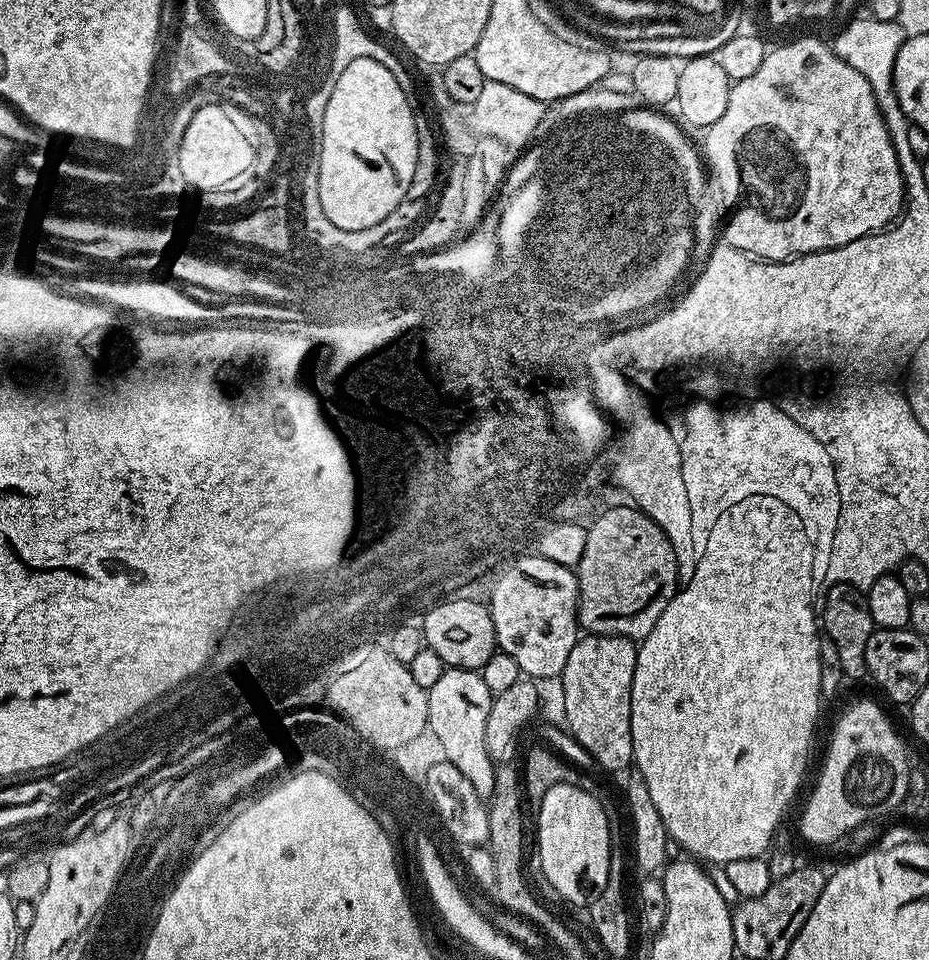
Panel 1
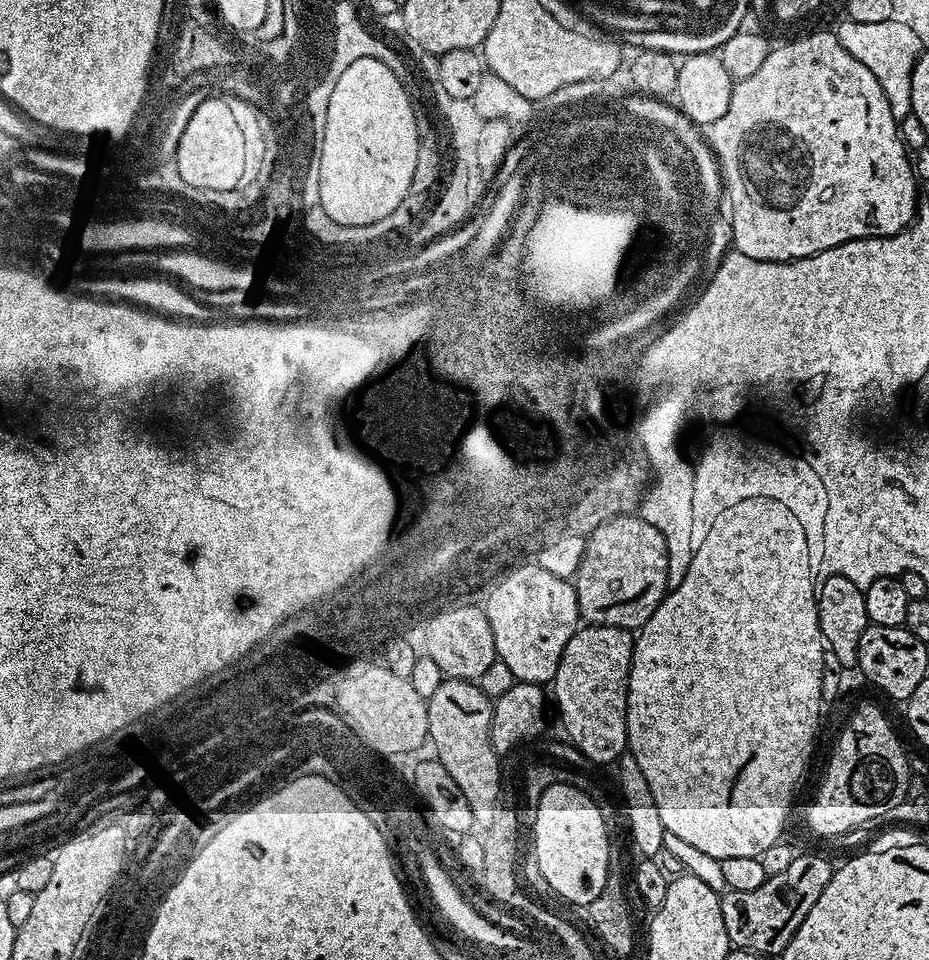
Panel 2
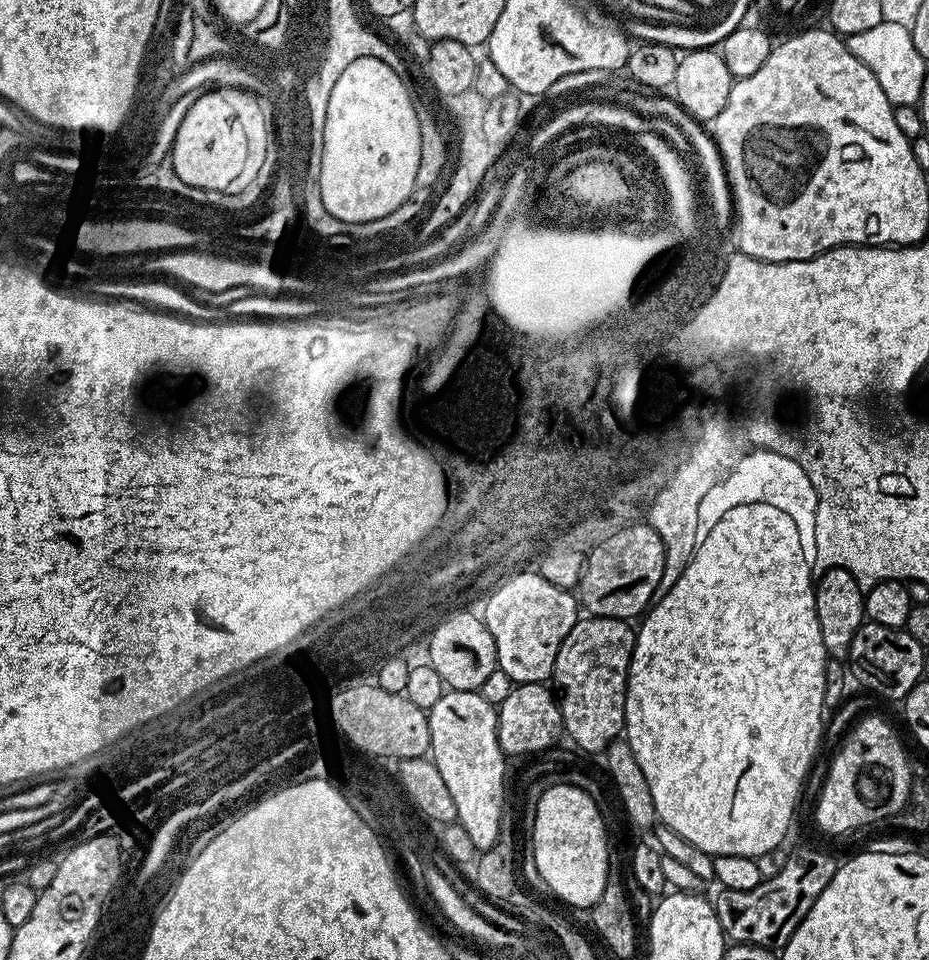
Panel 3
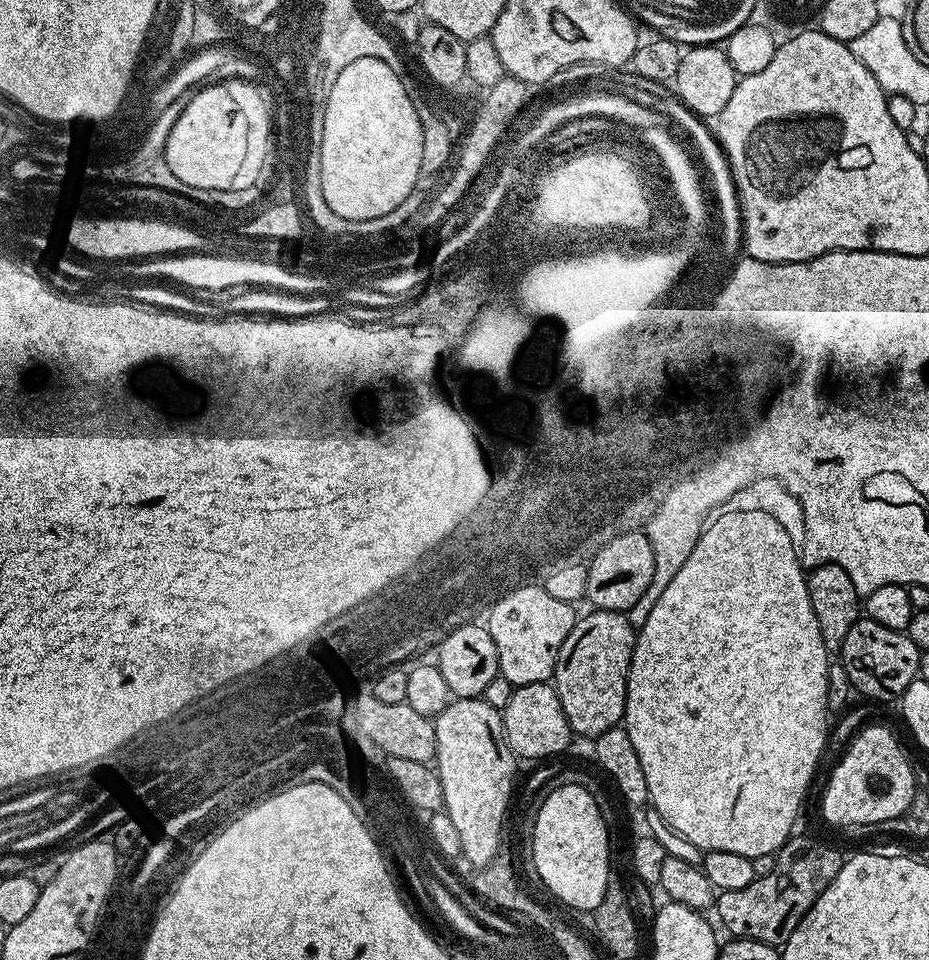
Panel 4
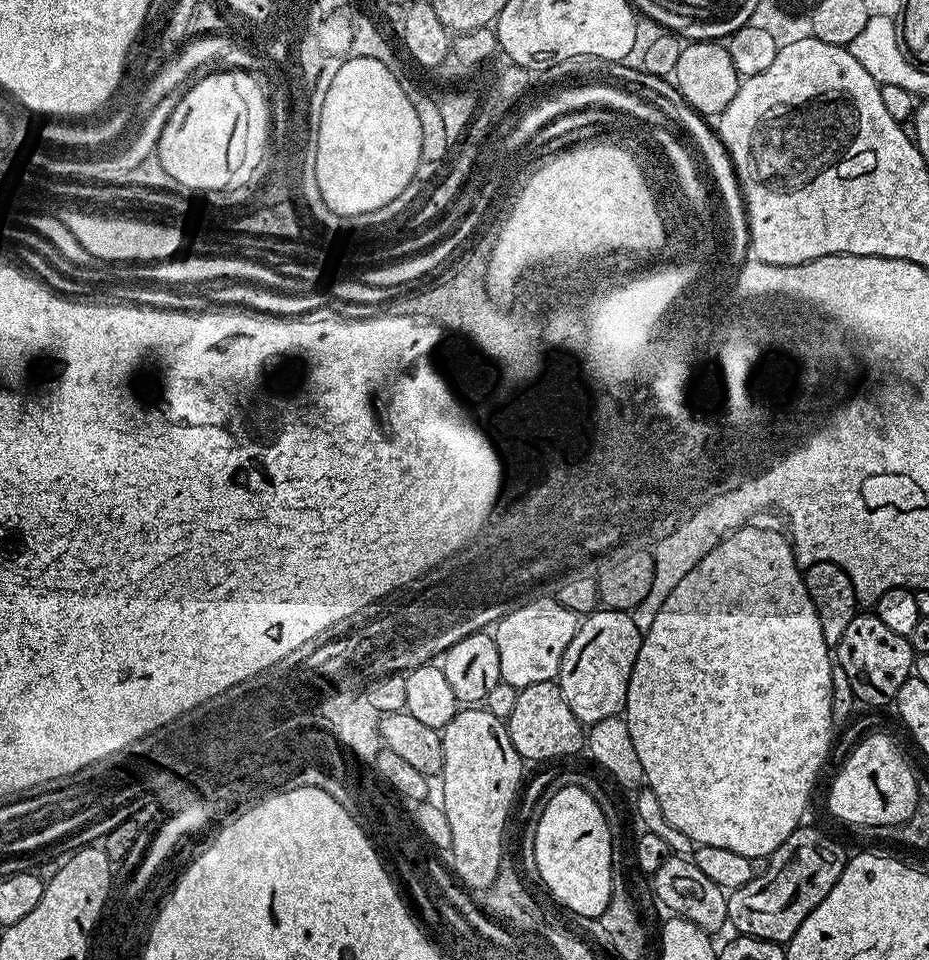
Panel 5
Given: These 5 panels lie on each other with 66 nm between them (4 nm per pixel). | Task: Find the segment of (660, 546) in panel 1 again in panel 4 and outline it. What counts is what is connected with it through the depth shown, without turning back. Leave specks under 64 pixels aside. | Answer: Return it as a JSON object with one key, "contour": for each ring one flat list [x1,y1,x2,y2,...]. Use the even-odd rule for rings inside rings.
{"contour":[[632,531,615,537,608,543,601,543,596,550,596,557,593,558,592,564,589,563,587,565,587,603,592,603,591,607,601,612,627,613,628,609,633,608,638,602,638,598,642,598,642,594,646,594,646,590,650,586,651,580,654,578,655,560,651,542,648,541,644,532]]}

